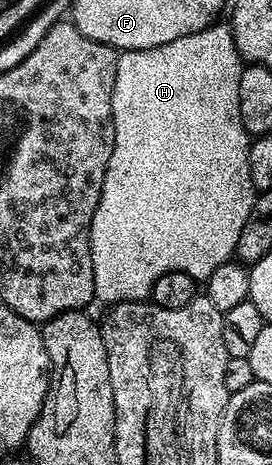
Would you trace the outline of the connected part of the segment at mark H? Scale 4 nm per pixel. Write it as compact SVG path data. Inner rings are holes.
M215 22L196 34L176 38L176 42L164 42L164 46L152 46L144 50L122 52L118 57L116 86L112 90L112 122L114 123L114 145L112 158L108 158L108 170L104 174L104 186L96 214L90 227L90 253L94 275L94 298L100 305L113 306L129 300L145 301L160 274L189 272L194 279L204 282L216 270L216 266L227 263L236 253L236 242L240 242L240 230L252 214L255 191L252 174L248 174L248 150L251 137L244 130L240 118L240 74L244 61L238 55L229 23Z

